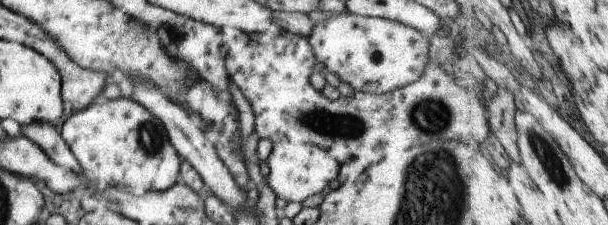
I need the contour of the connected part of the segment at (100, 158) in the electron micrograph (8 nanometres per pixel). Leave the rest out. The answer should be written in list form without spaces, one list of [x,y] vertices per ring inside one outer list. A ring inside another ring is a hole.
[[[122,96],[116,99],[104,99],[103,103],[93,102],[87,109],[69,116],[61,127],[61,137],[76,161],[81,164],[81,169],[85,169],[89,177],[96,177],[101,184],[112,184],[142,195],[145,191],[167,191],[177,184],[180,178],[182,159],[171,145],[163,123],[135,99]]]

